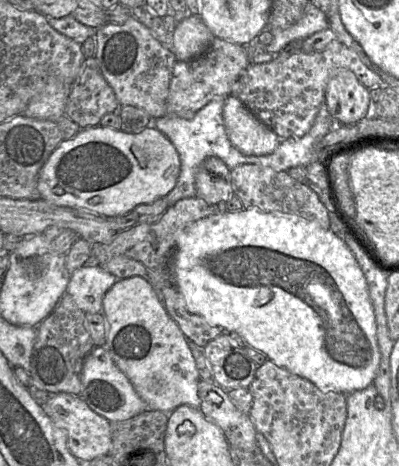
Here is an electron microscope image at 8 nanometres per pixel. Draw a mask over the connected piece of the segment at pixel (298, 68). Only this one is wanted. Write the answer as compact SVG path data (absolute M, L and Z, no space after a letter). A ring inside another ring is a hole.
M334 39L320 52L274 56L270 62L251 63L235 82L231 95L238 98L280 139L300 137L308 132L325 102L325 91L332 72L349 69L368 89L382 85L381 77L365 66L354 50Z

